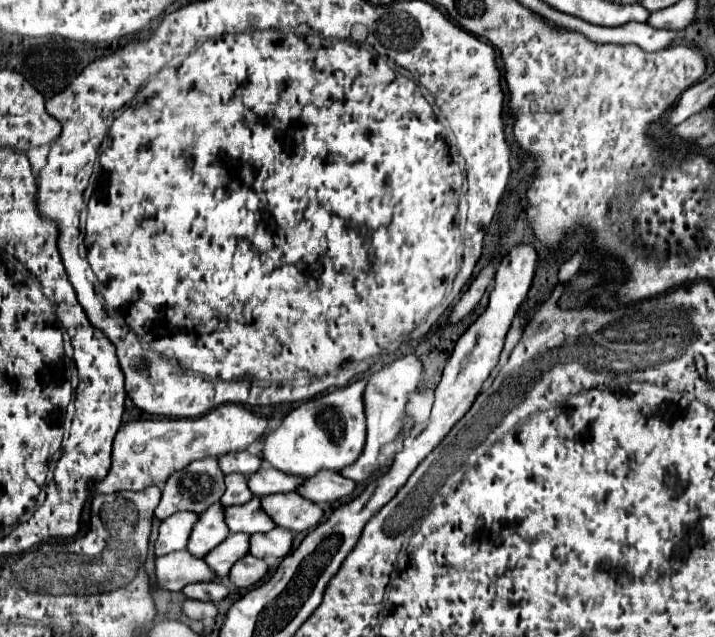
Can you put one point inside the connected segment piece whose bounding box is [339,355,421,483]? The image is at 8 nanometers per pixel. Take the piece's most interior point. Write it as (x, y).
(386, 393)

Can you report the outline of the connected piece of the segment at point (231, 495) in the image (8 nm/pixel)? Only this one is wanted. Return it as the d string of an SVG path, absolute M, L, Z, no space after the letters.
M231 473L231 475L225 475L225 493L221 497L221 503L227 507L227 505L243 505L247 503L253 495L247 487L247 477L241 475L241 473Z

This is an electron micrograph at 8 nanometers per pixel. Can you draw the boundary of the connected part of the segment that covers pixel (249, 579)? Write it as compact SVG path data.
M245 555L231 567L229 583L239 587L239 589L241 587L251 587L251 585L259 583L265 573L267 573L267 561L257 559L253 555Z

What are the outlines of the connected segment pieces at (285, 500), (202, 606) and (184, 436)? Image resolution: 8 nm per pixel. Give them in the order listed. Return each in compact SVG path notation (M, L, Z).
M283 493L283 495L271 495L263 497L263 511L275 521L275 525L289 529L289 531L305 531L311 527L317 527L317 523L323 517L323 509L307 499L303 499L297 493Z
M185 599L181 605L181 611L189 617L189 619L211 619L217 615L217 607L213 603L203 603L203 601L195 601L195 599Z
M219 405L217 409L211 411L211 419L207 417L195 417L195 419L141 419L127 423L119 429L115 443L113 443L113 465L103 481L95 483L93 493L113 493L113 491L123 491L123 489L145 489L147 485L163 485L167 477L189 465L191 461L205 459L205 457L219 457L231 451L243 451L247 449L253 441L257 441L267 427L267 419L257 417L249 409L241 405Z

